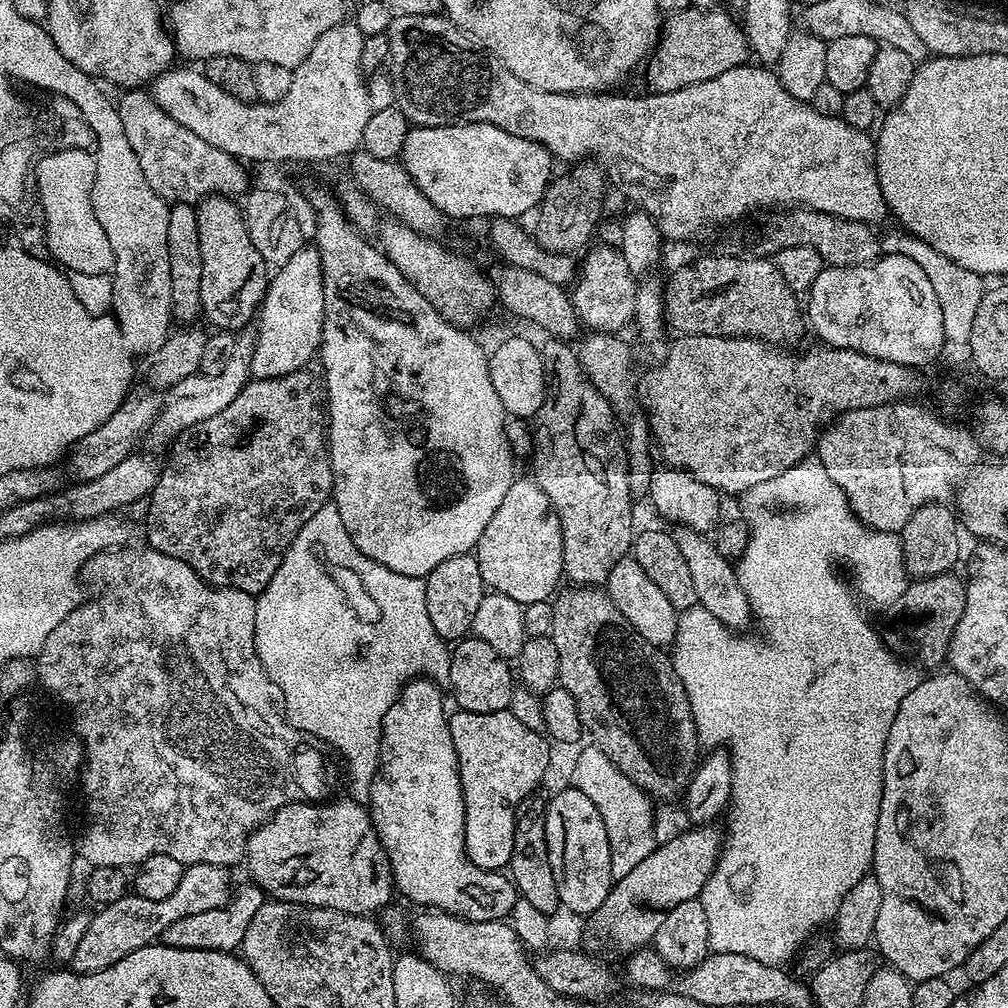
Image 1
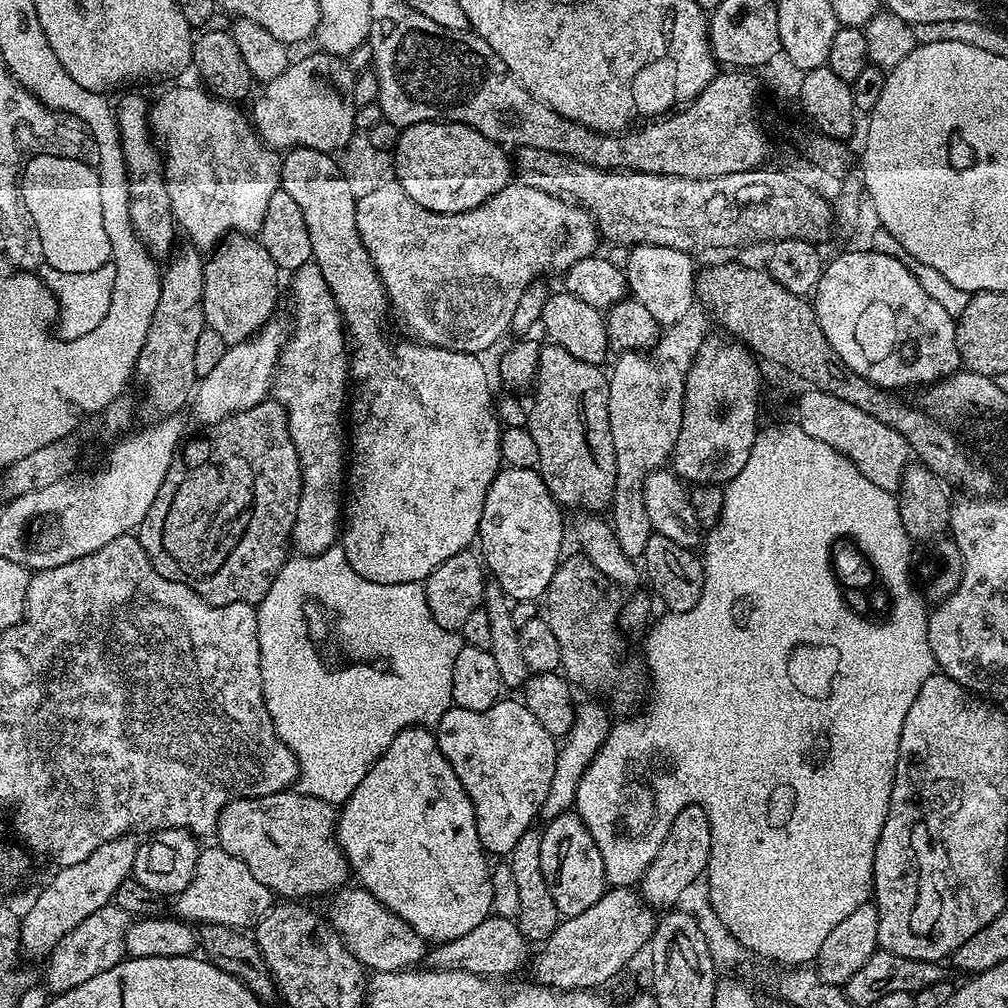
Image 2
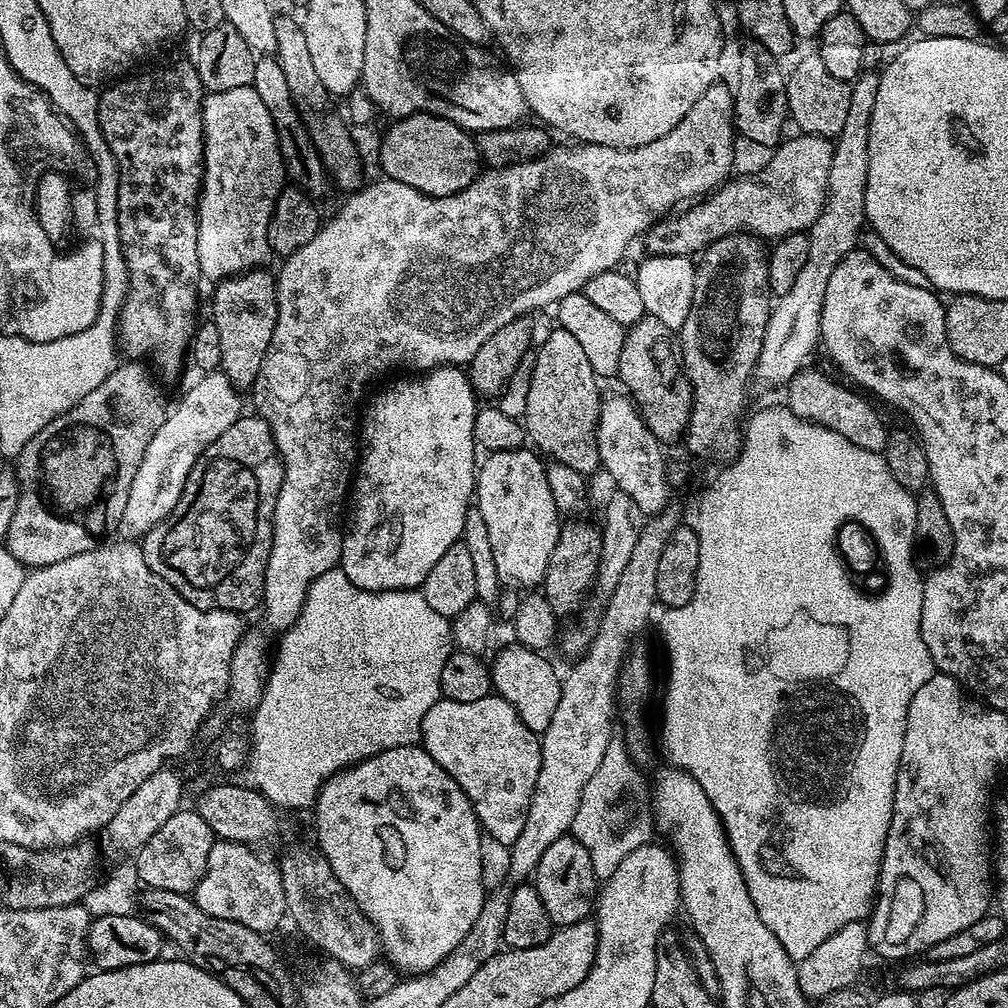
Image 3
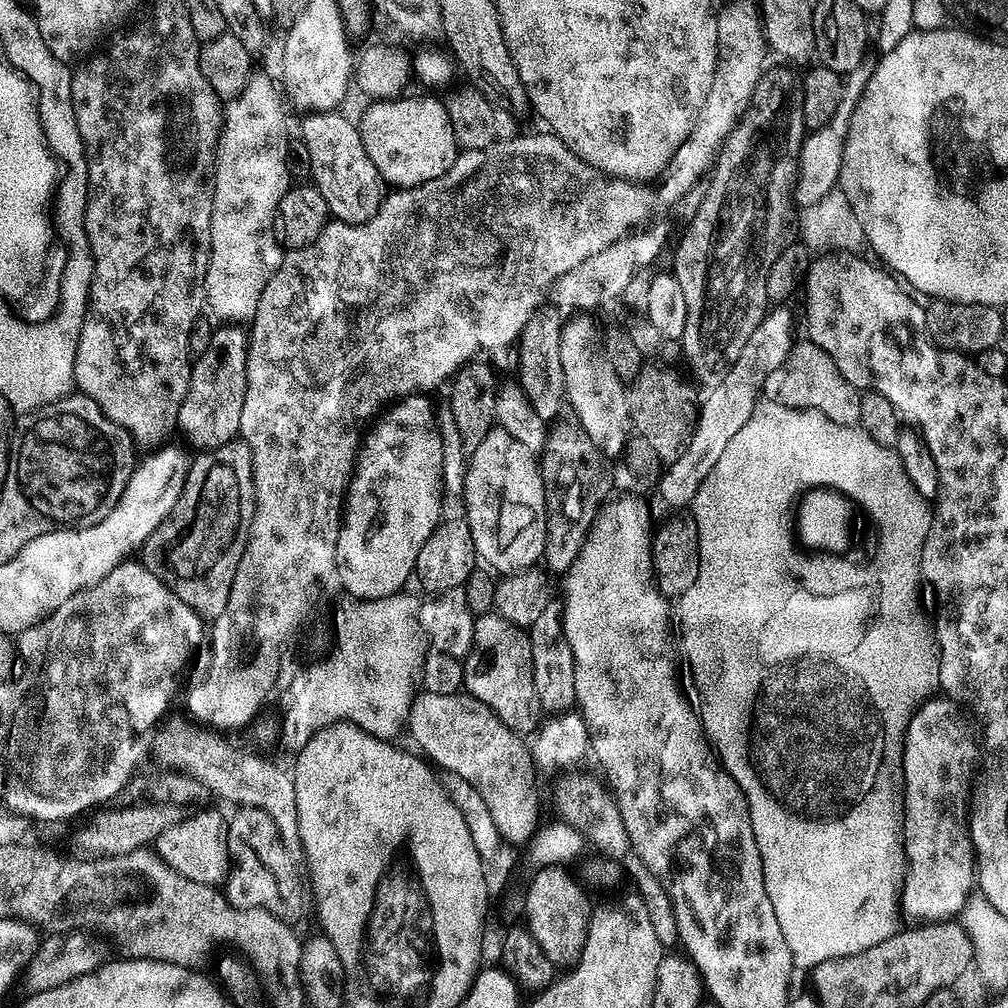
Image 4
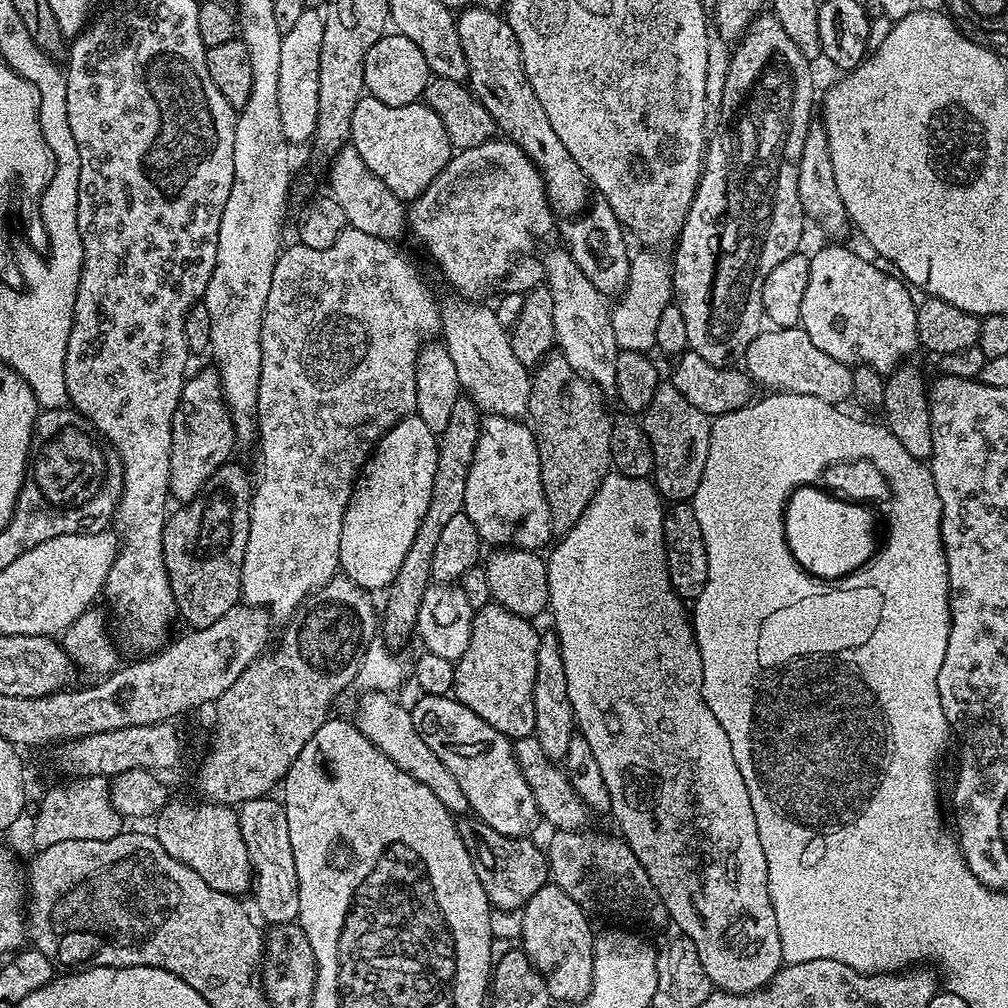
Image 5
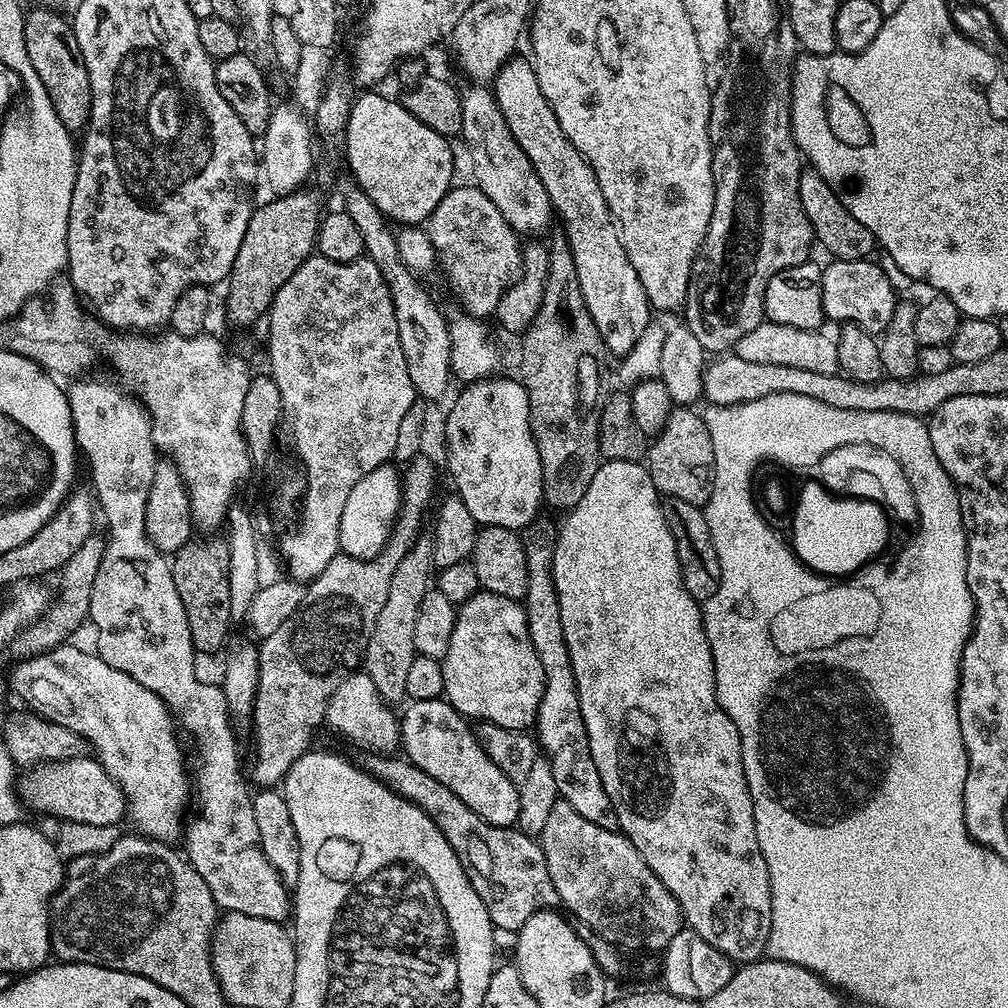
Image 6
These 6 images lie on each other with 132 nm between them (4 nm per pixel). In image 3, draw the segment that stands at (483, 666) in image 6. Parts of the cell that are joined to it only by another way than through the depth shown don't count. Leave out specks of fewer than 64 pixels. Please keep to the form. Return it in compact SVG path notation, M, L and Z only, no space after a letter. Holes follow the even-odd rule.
M515 642L509 644L509 648L502 649L497 654L496 661L491 661L490 664L495 695L514 706L514 710L529 730L542 734L546 726L550 726L553 721L554 710L558 710L561 673L556 673L555 666L547 660L549 657L545 653L523 648Z

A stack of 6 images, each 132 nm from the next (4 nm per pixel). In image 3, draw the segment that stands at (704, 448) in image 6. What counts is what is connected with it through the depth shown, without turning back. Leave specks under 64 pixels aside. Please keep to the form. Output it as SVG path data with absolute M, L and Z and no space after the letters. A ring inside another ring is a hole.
M647 314L629 327L622 342L622 358L618 358L618 380L628 387L626 392L636 411L661 444L671 446L687 433L692 413L692 384L684 370L673 329L662 326L658 318Z

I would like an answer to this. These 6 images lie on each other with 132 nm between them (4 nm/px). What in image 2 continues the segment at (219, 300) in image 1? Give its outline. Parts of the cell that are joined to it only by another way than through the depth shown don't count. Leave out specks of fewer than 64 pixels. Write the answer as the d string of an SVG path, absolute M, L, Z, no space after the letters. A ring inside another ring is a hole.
M233 234L224 237L204 261L202 306L205 325L218 330L219 336L230 346L249 340L277 315L280 276L282 269L276 265L274 258L270 258L270 254L266 254L255 235Z

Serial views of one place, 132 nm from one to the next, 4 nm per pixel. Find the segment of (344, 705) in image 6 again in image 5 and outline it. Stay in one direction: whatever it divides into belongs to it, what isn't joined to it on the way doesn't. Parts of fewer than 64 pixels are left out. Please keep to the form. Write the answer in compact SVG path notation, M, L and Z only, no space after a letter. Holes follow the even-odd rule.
M364 692L361 697L360 705L356 708L356 716L354 715L358 731L374 747L382 750L382 754L386 754L386 758L390 758L394 766L406 770L410 778L418 778L422 786L430 786L438 802L442 802L442 806L446 806L448 812L457 818L463 817L463 812L469 811L466 794L462 794L462 786L458 786L454 774L450 774L450 770L446 770L446 766L438 762L438 754L434 754L434 750L426 746L423 736L418 734L418 730L414 730L411 711L407 707L403 708L398 701L391 700L393 697L386 692Z

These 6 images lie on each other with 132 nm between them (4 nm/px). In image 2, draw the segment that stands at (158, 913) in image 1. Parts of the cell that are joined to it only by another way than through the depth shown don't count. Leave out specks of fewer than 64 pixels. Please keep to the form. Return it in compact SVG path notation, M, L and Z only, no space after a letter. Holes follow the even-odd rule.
M219 846L205 847L198 858L198 866L194 870L194 878L186 890L175 897L175 915L186 922L201 924L221 924L237 930L251 929L274 903L274 894L250 870L246 870L246 862L234 858L234 854L226 854ZM115 903L102 906L102 910L94 910L86 922L78 922L58 946L47 957L48 965L44 968L44 980L49 993L59 994L66 990L74 990L74 986L82 986L82 982L94 978L94 974L102 974L110 970L110 966L119 964L125 959L124 934L128 930L130 918Z

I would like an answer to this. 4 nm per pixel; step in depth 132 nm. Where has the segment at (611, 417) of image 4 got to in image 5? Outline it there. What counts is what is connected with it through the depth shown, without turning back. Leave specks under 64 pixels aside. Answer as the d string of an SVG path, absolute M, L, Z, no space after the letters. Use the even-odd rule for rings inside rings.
M567 247L548 248L542 253L544 279L554 298L555 347L559 355L570 362L578 374L597 384L602 390L612 390L616 386L616 354L618 347L614 338L614 326L609 301L578 270L578 262L568 252Z

